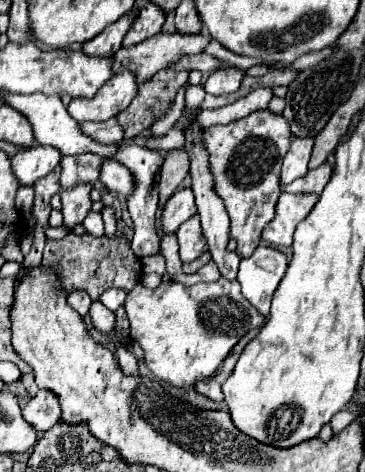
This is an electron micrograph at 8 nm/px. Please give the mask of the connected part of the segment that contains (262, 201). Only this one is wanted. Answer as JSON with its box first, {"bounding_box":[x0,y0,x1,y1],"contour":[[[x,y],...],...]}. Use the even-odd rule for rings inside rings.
{"bounding_box":[204,110,290,256],"contour":[[[268,110],[252,112],[250,116],[228,126],[212,126],[204,130],[204,148],[212,168],[216,194],[224,200],[230,216],[230,234],[238,242],[236,254],[250,256],[260,244],[264,226],[274,218],[274,208],[280,196],[280,164],[290,146],[290,128],[282,114]]]}

